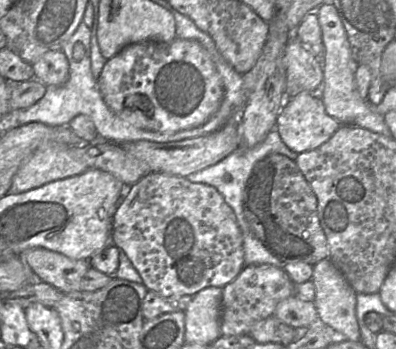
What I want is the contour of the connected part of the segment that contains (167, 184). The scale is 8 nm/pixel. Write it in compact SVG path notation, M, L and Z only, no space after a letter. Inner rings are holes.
M150 172L125 189L125 195L118 204L113 217L112 244L126 253L127 257L141 276L144 286L148 290L162 296L193 296L206 287L214 286L223 288L226 284L233 281L245 266L243 235L241 229L234 211L219 191L211 185L193 183L183 176L162 172Z

